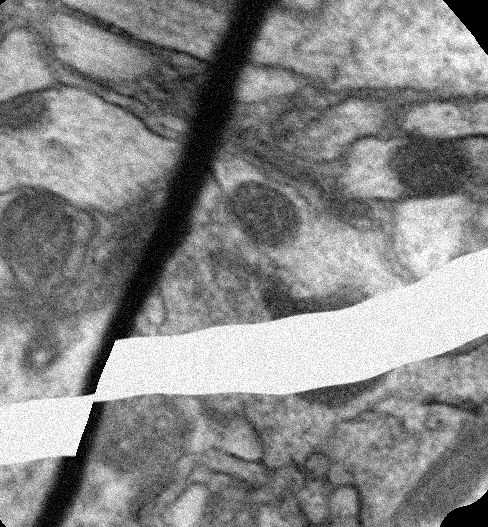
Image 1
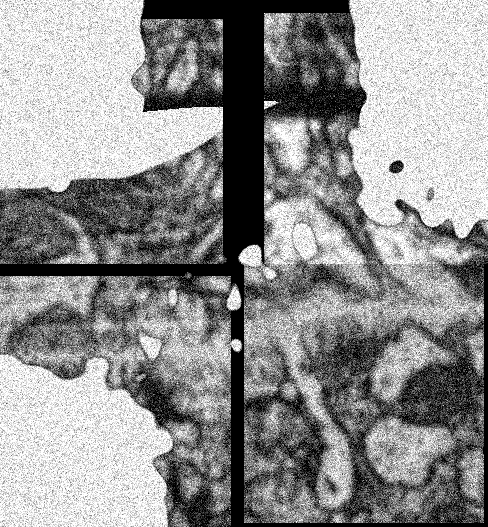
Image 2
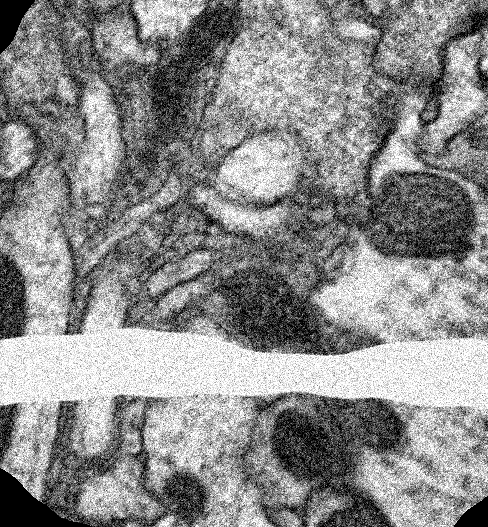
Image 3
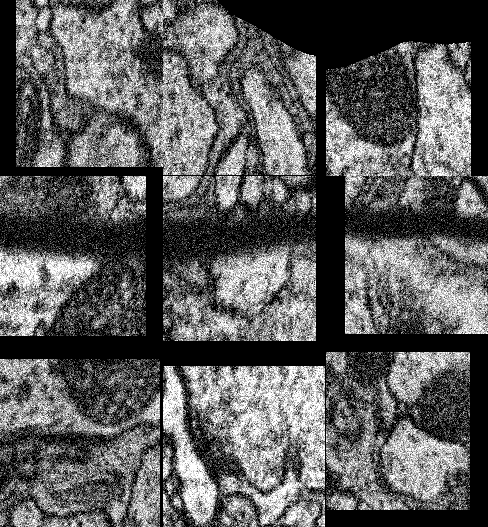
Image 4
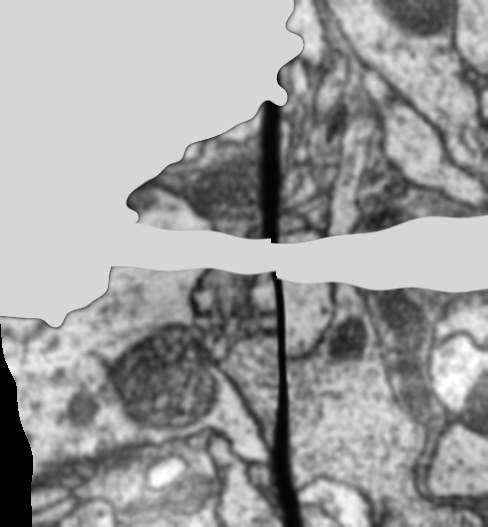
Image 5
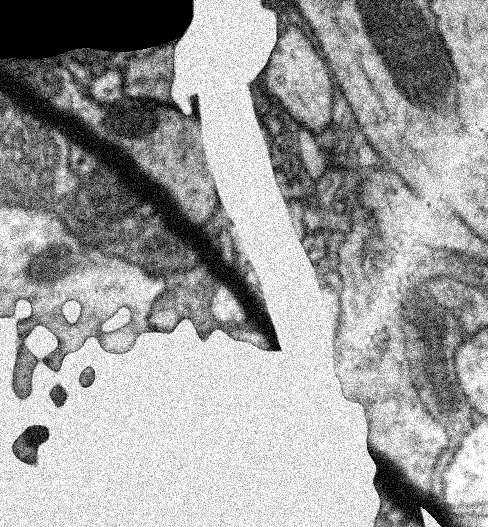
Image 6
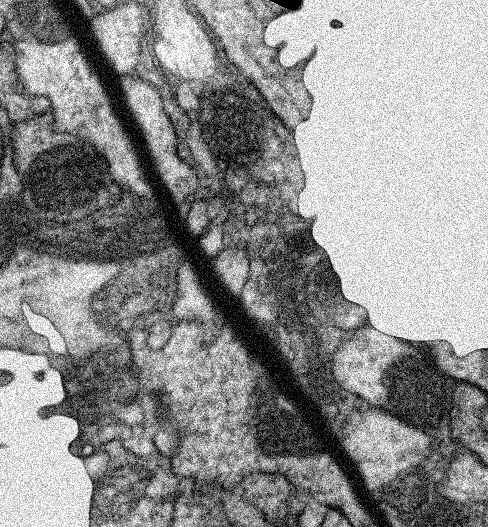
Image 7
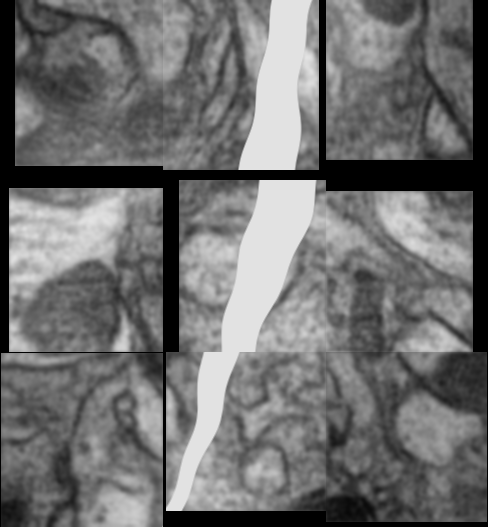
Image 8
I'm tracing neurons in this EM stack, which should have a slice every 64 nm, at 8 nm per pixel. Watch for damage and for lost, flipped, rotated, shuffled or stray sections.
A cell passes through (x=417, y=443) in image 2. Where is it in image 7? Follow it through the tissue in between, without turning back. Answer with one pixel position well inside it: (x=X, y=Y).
(x=378, y=449)

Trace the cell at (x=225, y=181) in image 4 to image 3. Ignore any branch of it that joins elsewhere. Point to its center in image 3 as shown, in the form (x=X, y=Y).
(x=171, y=303)

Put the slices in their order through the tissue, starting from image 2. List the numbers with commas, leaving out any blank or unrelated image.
2, 8, 4, 3, 5, 6, 1, 7

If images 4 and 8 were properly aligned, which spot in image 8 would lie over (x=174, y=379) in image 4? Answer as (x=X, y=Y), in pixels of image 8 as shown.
(x=129, y=322)

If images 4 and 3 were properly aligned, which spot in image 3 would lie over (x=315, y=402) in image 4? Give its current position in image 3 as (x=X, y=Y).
(x=279, y=62)

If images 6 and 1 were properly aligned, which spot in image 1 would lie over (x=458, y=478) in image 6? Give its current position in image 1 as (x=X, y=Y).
(x=420, y=254)

